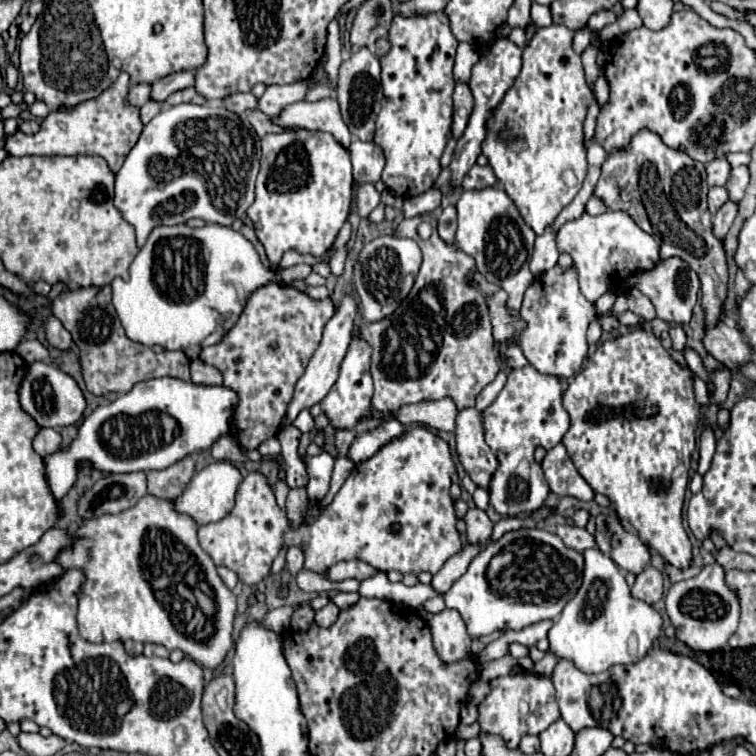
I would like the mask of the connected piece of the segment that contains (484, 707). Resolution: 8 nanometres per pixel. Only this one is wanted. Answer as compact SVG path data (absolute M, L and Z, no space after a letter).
M514 673L506 677L496 677L490 681L490 695L478 707L480 729L486 735L498 735L504 739L506 747L516 749L522 735L540 735L556 719L560 719L558 705L554 699L554 685L550 679L534 673Z

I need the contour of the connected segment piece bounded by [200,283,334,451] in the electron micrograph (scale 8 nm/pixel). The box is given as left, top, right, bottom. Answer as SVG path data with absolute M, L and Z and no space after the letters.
M270 283L250 295L238 323L220 343L202 349L200 359L216 367L224 377L224 385L238 395L230 433L242 449L258 449L262 441L280 433L294 385L302 377L332 315L334 303L330 297L316 301L292 285Z

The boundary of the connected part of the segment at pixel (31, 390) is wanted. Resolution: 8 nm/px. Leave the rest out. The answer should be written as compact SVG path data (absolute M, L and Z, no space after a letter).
M42 361L30 365L30 369L22 381L22 387L20 387L20 403L22 403L22 409L28 415L32 415L40 427L74 425L80 421L84 407L86 407L86 401L84 401L84 395L78 387L78 383L62 369L58 369L50 363L42 363Z

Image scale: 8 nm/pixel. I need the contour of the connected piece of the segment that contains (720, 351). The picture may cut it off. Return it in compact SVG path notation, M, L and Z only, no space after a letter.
M718 321L714 329L706 329L704 345L706 351L730 371L752 361L752 349L744 341L744 335L738 329L728 327L724 321Z

